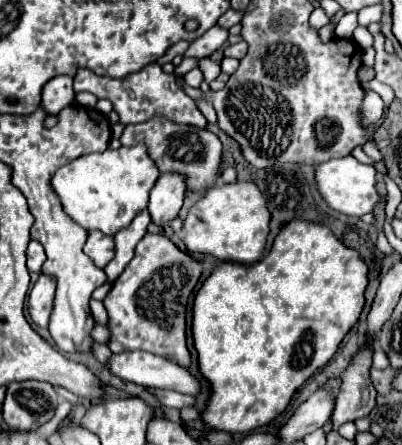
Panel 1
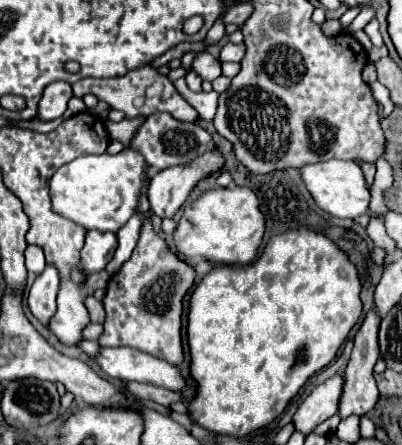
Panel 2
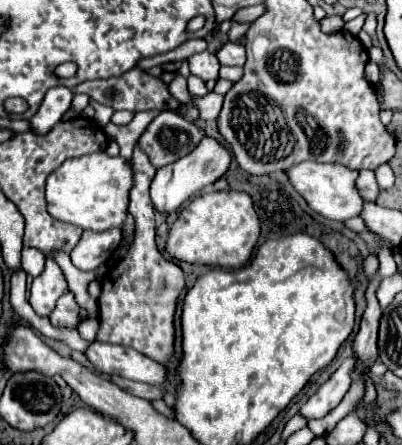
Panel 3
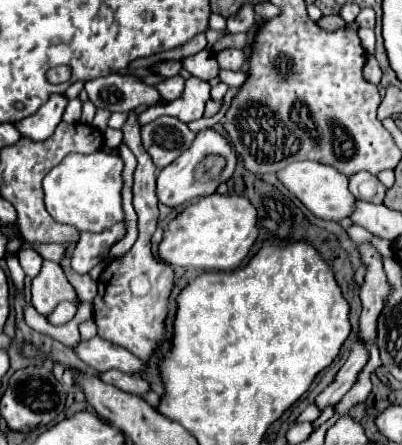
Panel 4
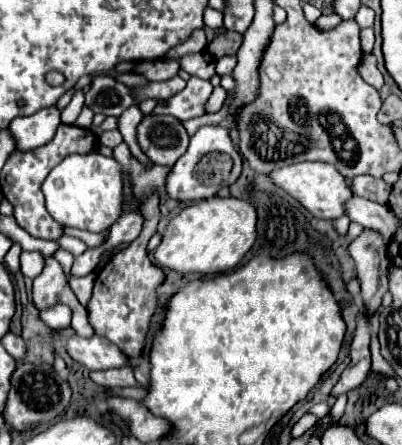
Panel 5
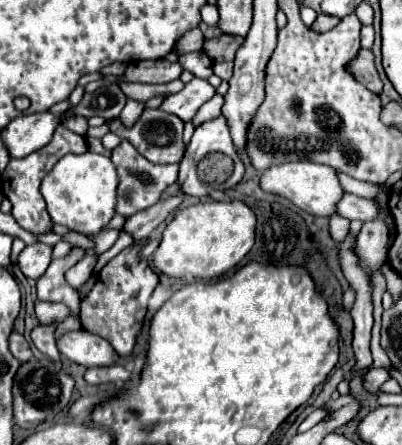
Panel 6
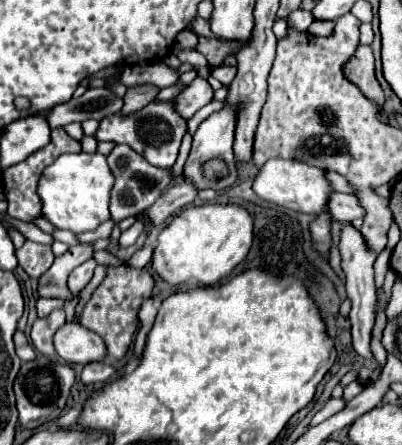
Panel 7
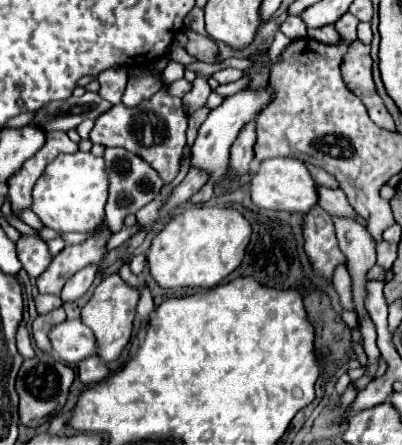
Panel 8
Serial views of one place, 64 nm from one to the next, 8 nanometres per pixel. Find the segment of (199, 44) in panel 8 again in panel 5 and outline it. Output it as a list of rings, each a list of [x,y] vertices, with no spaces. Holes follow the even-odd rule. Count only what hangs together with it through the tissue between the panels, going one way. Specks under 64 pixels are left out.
[[[222,32],[218,34],[208,46],[206,50],[214,56],[214,58],[222,58],[222,56],[230,56],[236,54],[238,48],[242,44],[242,34],[238,32]]]

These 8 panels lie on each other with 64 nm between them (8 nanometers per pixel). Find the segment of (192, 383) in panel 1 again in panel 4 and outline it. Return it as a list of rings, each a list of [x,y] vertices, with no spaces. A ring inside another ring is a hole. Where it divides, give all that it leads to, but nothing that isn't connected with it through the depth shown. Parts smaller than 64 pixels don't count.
[[[94,336],[92,340],[82,340],[74,348],[76,356],[86,362],[90,368],[96,372],[106,372],[106,370],[122,370],[130,374],[140,374],[144,370],[144,362],[138,360],[134,354],[126,352],[126,348],[120,348],[118,344],[106,342],[100,336]]]

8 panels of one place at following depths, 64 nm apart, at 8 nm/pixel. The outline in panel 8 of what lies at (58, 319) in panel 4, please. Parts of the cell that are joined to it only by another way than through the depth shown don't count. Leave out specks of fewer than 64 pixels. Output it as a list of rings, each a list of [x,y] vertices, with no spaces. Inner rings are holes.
[[[40,294],[40,296],[36,296],[34,302],[36,302],[36,310],[38,310],[38,314],[48,314],[50,310],[62,306],[60,296],[52,296],[52,294]]]

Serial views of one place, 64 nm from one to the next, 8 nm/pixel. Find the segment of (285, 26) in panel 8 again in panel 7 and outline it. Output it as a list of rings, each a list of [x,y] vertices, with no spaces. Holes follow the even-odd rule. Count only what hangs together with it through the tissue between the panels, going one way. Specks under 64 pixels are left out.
[[[298,8],[286,18],[286,22],[288,22],[288,28],[296,28],[298,32],[304,32],[312,24],[312,14],[310,14],[310,10]]]

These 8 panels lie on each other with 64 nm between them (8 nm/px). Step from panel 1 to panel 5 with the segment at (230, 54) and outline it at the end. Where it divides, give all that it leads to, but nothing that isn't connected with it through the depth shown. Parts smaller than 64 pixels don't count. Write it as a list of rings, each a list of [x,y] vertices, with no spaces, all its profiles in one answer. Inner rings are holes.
[[[226,56],[226,58],[220,58],[216,60],[216,74],[218,76],[224,76],[224,74],[230,74],[236,66],[236,56]]]

